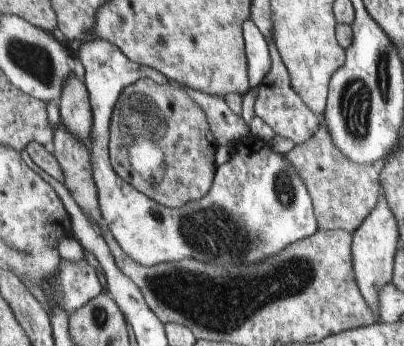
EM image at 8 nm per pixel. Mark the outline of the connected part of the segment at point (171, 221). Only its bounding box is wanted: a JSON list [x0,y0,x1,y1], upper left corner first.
[76,39,318,266]

